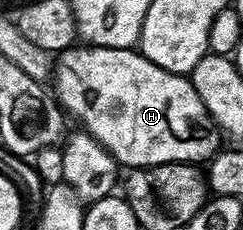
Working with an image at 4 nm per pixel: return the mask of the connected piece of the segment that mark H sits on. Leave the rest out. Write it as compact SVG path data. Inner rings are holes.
M75 46L57 53L52 92L59 105L71 117L74 115L82 123L79 125L106 147L119 165L126 167L127 164L127 169L155 168L158 164L175 162L206 162L219 151L219 129L204 102L200 102L200 94L196 94L190 79L160 70L160 66L148 62L148 58L134 48Z

